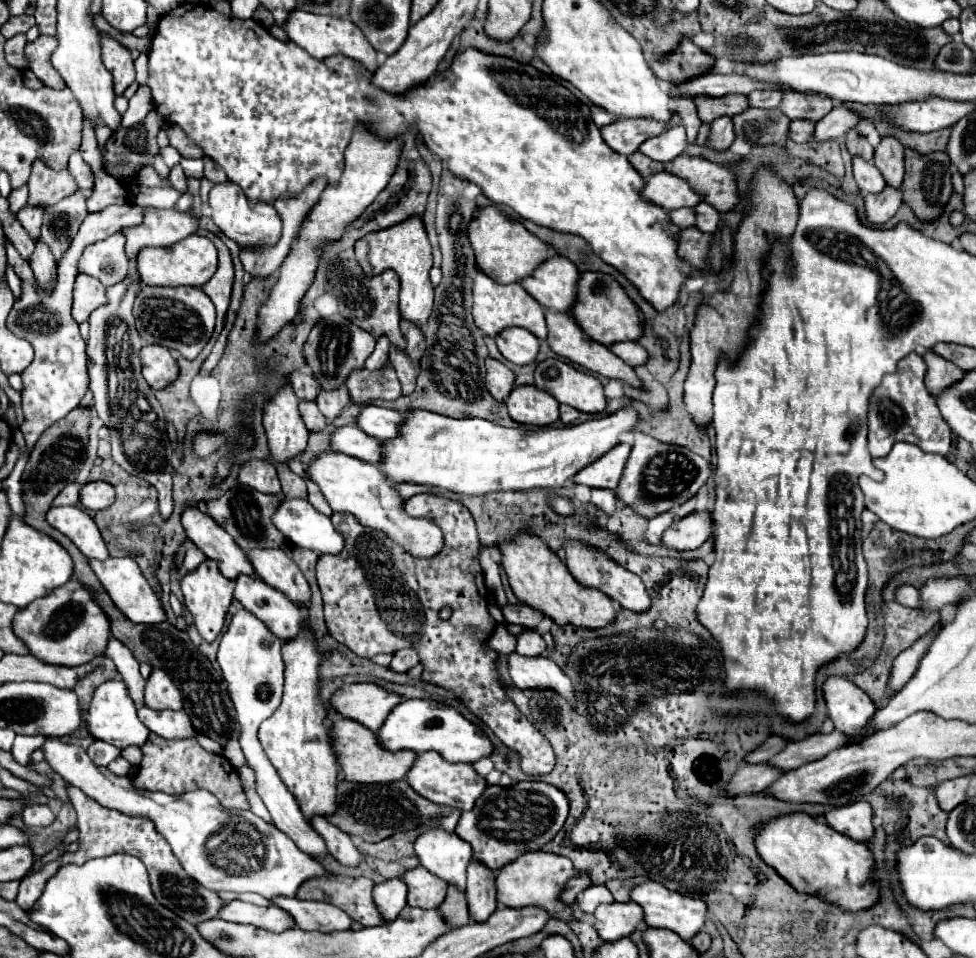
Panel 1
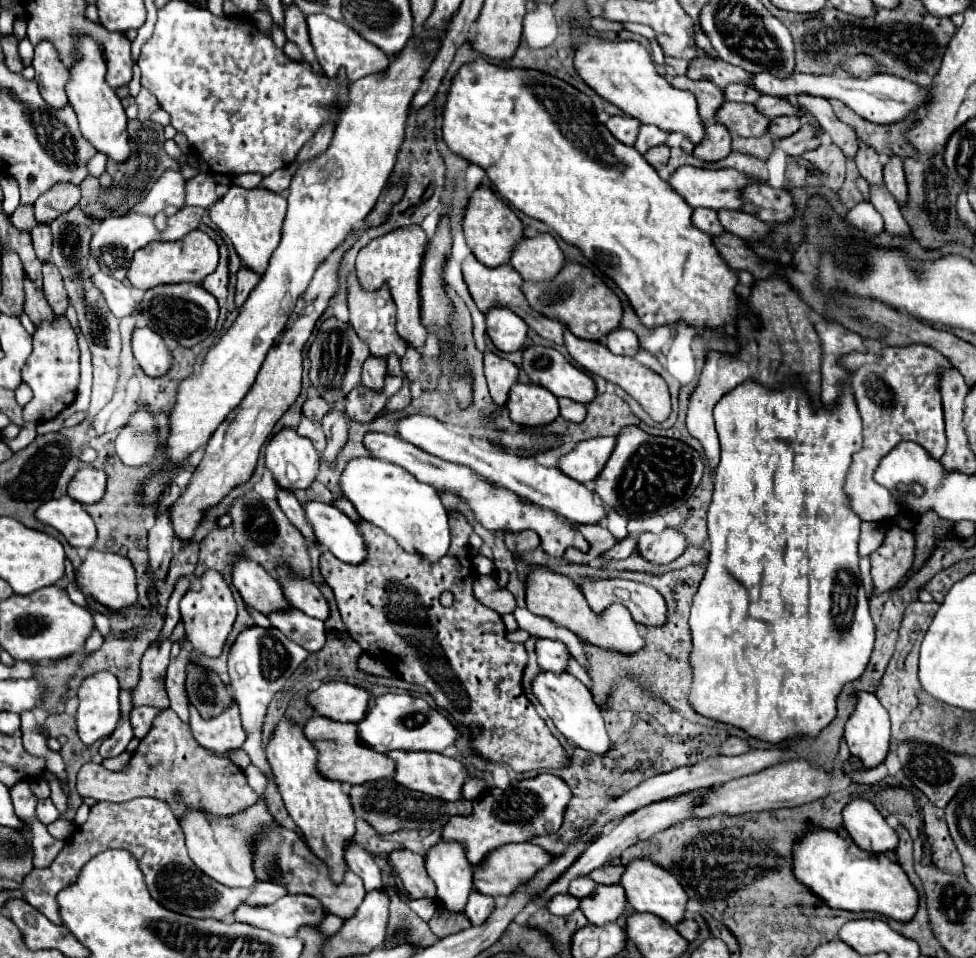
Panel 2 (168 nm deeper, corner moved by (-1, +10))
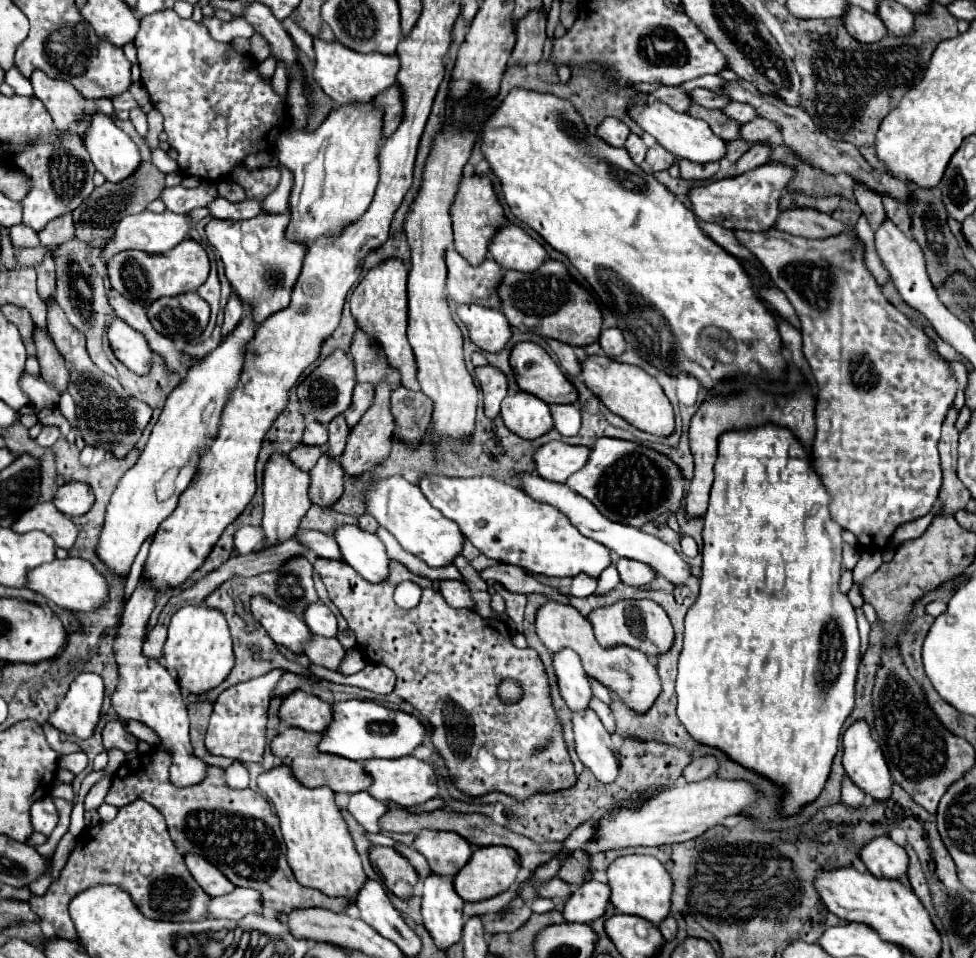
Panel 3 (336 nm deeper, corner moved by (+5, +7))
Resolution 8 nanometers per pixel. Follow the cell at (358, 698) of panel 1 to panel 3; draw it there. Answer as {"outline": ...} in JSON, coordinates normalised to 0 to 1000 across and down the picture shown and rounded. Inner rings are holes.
{"outline":[[[302,720],[290,731],[286,747],[296,758],[317,764],[331,764],[341,754],[341,735],[335,735],[310,720]]]}

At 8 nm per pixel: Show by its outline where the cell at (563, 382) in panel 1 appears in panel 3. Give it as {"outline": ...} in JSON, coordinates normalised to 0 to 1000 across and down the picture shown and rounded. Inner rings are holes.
{"outline":[[[548,357],[528,359],[522,378],[524,378],[524,384],[528,388],[532,405],[552,413],[556,420],[560,420],[560,422],[587,422],[593,415],[589,403],[583,399],[583,395],[575,388],[575,384],[567,378],[567,374],[552,359],[548,359]]]}

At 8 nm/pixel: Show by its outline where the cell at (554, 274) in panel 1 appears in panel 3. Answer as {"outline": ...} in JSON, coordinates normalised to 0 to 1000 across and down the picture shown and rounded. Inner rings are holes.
{"outline":[[[519,234],[509,242],[501,257],[501,265],[515,282],[548,284],[563,269],[560,261],[536,238]]]}

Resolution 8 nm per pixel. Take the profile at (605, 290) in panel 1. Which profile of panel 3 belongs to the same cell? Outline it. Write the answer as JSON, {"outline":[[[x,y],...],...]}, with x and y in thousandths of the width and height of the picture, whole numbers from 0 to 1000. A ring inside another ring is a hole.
{"outline":[[[560,271],[554,282],[546,286],[534,286],[534,284],[517,284],[513,296],[511,296],[511,309],[513,309],[513,326],[519,330],[522,338],[532,342],[534,347],[552,347],[558,353],[569,353],[573,357],[585,359],[585,361],[601,361],[614,355],[618,330],[614,324],[614,317],[610,311],[589,292],[583,290],[583,284],[577,273]]]}

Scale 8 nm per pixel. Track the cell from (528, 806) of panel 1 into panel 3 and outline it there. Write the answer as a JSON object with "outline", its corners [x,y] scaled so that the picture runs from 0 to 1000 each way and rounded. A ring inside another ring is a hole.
{"outline":[[[433,866],[425,877],[425,885],[438,896],[442,908],[454,914],[466,914],[483,896],[487,883],[466,868]]]}

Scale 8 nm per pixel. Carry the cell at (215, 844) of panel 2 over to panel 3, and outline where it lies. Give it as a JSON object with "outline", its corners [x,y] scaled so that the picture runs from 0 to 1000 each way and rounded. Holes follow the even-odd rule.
{"outline":[[[190,891],[190,902],[198,916],[204,921],[204,925],[210,927],[210,931],[214,931],[216,935],[228,935],[241,929],[239,921],[212,896],[204,891]]]}

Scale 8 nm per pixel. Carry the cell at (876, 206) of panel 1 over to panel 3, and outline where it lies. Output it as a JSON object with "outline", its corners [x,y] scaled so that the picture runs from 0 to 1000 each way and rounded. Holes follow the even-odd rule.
{"outline":[[[868,234],[866,240],[862,244],[856,246],[847,246],[847,248],[839,248],[839,251],[829,251],[829,248],[819,248],[819,246],[810,246],[804,244],[800,240],[788,238],[784,242],[765,242],[765,240],[753,240],[753,248],[769,263],[774,265],[774,269],[788,282],[788,286],[792,286],[792,294],[796,294],[798,303],[804,305],[804,309],[808,311],[808,315],[813,317],[819,336],[821,336],[821,347],[823,347],[823,370],[831,382],[831,388],[835,392],[839,411],[837,411],[837,428],[835,428],[835,441],[837,441],[837,453],[833,459],[833,476],[837,478],[837,493],[841,495],[847,511],[851,514],[853,522],[849,524],[849,534],[851,541],[862,547],[866,553],[874,555],[880,564],[880,570],[884,574],[903,574],[915,553],[931,543],[938,543],[942,539],[948,539],[954,528],[960,522],[960,511],[964,509],[964,486],[962,486],[962,472],[960,472],[960,461],[964,455],[964,441],[970,432],[970,426],[974,424],[978,411],[981,411],[981,395],[978,388],[974,384],[974,380],[964,374],[958,365],[956,365],[956,355],[948,349],[948,344],[940,338],[935,338],[925,326],[921,326],[915,317],[911,317],[907,313],[907,309],[903,307],[901,296],[897,294],[894,286],[888,282],[886,278],[886,261],[882,251],[878,248],[878,240],[876,236]]]}

